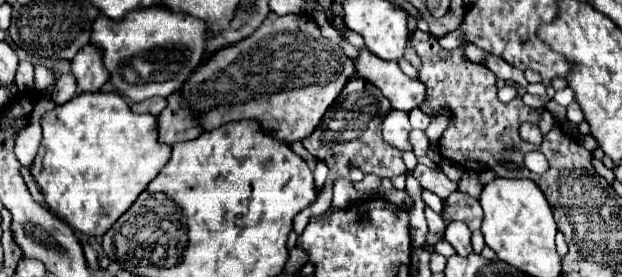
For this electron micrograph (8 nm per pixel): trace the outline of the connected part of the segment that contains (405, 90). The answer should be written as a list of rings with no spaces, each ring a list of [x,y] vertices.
[[[359,49],[359,55],[351,61],[355,75],[383,91],[393,109],[411,111],[425,99],[425,87],[421,85],[421,81],[403,75],[397,61],[381,61],[367,49]]]

